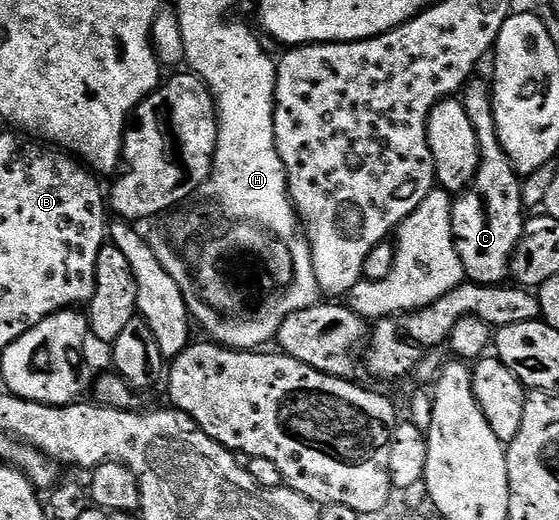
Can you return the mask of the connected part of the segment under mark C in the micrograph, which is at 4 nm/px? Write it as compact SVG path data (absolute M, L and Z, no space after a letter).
M473 79L464 86L462 100L480 144L480 166L467 189L452 203L452 234L464 276L473 285L498 285L509 276L512 253L524 230L526 212L520 198L521 174L508 161L496 134L489 82Z

